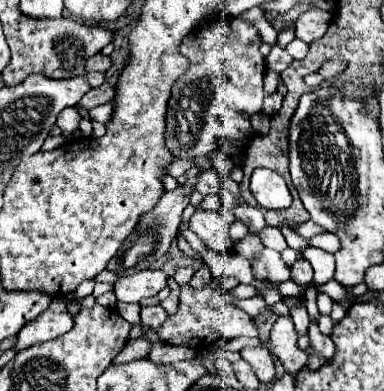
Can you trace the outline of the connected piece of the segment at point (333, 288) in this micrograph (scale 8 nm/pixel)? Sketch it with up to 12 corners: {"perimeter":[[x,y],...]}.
{"perimeter":[[334,278],[322,286],[316,292],[328,294],[332,300],[350,298],[344,286]]}

